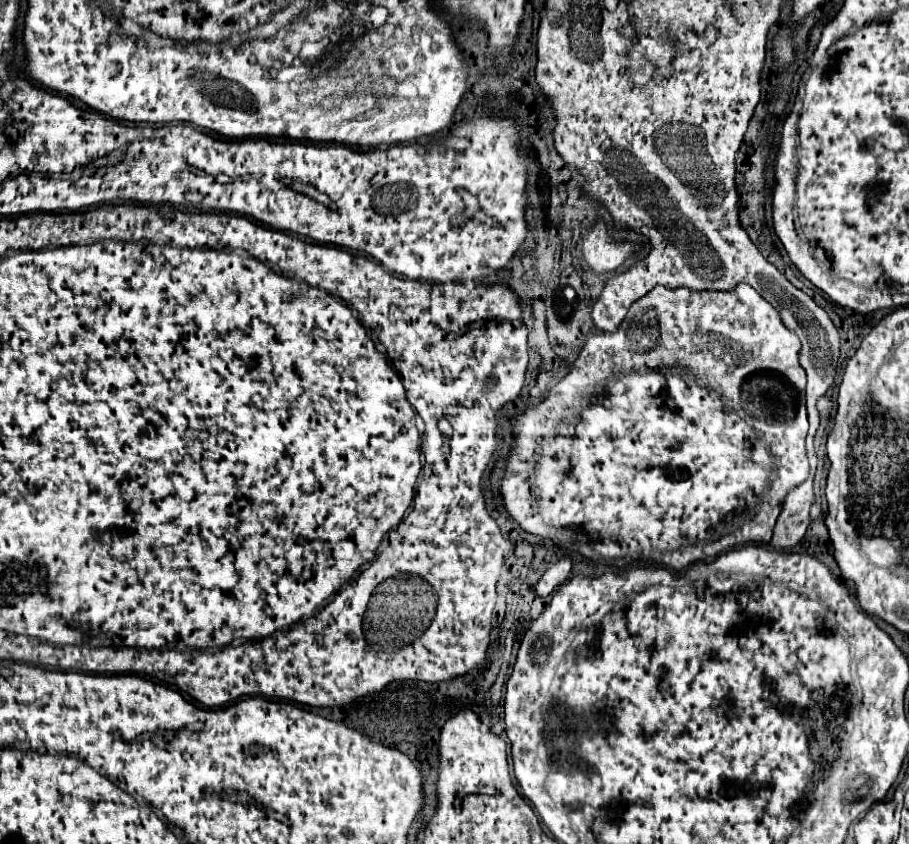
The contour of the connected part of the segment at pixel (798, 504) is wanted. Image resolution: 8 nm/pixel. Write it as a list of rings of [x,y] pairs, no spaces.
[[[815,458],[807,482],[793,488],[783,502],[771,538],[773,548],[791,548],[805,536],[805,530],[809,526],[809,508],[813,504],[813,476],[815,476]]]

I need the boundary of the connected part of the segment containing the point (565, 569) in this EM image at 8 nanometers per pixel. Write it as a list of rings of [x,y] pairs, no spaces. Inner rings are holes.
[[[569,558],[557,560],[557,562],[543,574],[543,578],[537,582],[535,594],[537,594],[539,598],[551,596],[551,594],[569,578],[569,572],[571,572],[571,560],[569,560]]]

